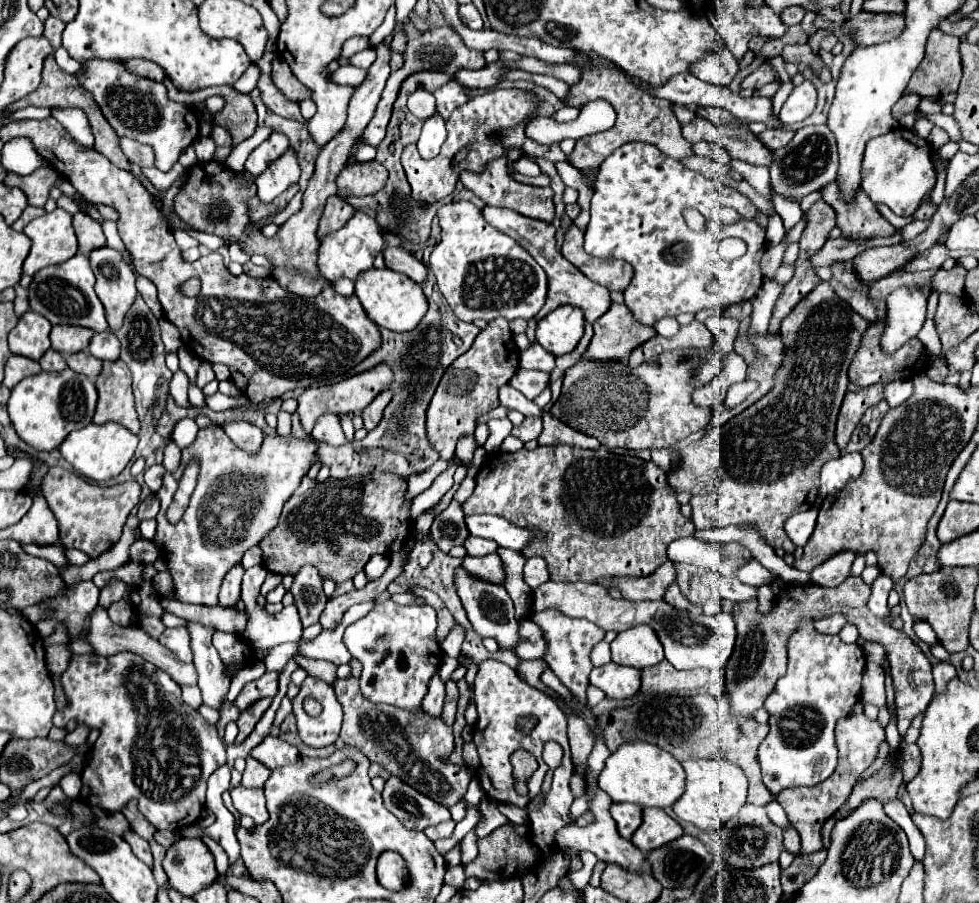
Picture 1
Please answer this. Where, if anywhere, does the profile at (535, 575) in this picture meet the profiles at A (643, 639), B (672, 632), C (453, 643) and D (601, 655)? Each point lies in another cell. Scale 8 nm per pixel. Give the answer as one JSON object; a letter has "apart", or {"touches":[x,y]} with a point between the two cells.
{"A":"apart","B":{"touches":[541,584]},"C":"apart","D":"apart"}

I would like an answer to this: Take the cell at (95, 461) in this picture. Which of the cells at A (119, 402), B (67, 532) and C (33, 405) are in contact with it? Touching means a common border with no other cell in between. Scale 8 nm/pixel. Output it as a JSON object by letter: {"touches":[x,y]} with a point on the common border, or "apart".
{"A":{"touches":[116,422]},"B":{"touches":[78,474]},"C":{"touches":[71,433]}}

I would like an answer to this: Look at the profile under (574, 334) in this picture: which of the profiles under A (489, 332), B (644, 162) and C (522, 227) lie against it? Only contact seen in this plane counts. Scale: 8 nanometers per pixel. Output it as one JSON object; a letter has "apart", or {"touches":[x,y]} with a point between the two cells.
{"A":"apart","B":"apart","C":{"touches":[565,304]}}

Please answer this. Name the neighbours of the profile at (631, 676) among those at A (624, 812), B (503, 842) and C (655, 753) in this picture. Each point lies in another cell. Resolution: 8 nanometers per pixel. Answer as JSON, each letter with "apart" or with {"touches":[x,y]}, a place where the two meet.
{"A":"apart","B":"apart","C":"apart"}

